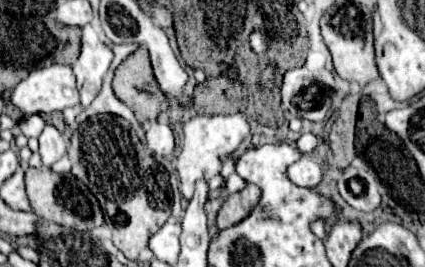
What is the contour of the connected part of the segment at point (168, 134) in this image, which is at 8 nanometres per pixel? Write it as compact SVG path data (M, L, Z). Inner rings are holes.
M153 123L147 133L147 145L153 153L173 153L175 149L175 137L173 137L173 131L169 125L163 125L163 123Z

